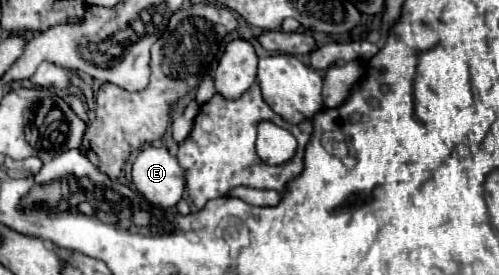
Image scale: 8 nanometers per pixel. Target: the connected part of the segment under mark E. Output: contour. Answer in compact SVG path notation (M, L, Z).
M147 147L133 163L133 183L149 203L159 207L175 207L185 193L185 169L181 169L177 157L167 147Z

